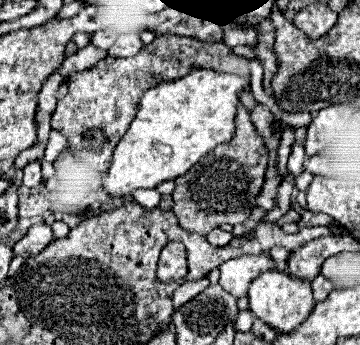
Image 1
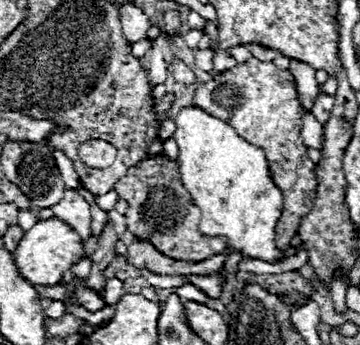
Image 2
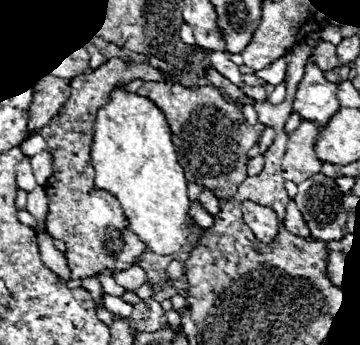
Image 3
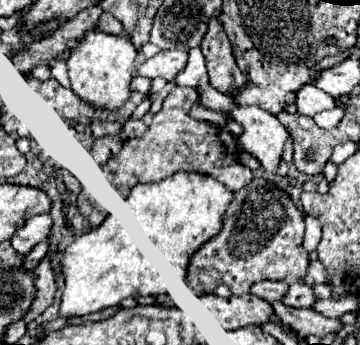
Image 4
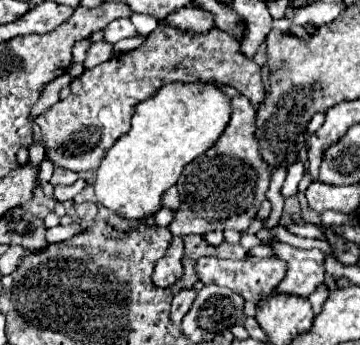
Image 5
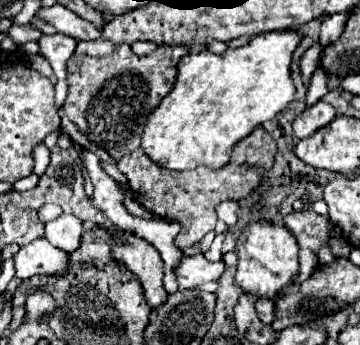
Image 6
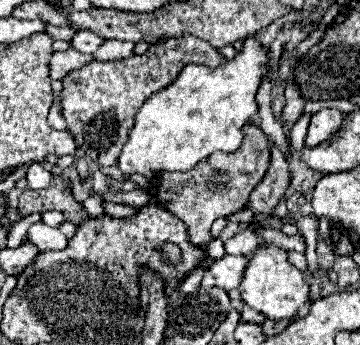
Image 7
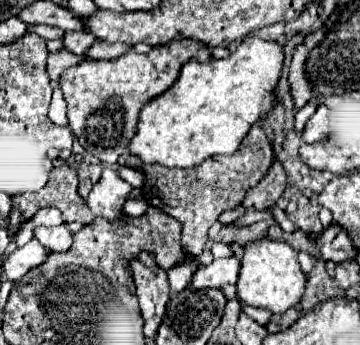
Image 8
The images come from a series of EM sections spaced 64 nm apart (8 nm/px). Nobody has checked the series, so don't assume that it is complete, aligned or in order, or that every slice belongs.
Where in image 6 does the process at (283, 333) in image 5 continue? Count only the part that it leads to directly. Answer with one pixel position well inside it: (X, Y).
(267, 255)

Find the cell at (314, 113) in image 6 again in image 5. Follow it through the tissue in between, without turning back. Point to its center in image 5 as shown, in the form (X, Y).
(345, 116)

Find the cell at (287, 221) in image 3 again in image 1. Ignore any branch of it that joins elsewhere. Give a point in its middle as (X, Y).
(184, 294)

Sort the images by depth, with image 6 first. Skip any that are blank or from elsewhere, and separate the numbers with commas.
6, 4, 8, 7, 2, 1, 3, 5

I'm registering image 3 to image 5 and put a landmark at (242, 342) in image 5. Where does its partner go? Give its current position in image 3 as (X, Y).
(359, 187)

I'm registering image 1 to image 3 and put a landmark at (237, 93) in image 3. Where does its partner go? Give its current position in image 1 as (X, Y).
(276, 191)

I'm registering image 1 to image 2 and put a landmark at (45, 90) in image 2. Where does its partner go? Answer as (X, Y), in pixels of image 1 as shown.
(117, 318)

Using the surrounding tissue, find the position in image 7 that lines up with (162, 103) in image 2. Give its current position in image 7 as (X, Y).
(114, 200)

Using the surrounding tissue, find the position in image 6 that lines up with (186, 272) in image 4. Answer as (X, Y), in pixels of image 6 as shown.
(180, 68)

